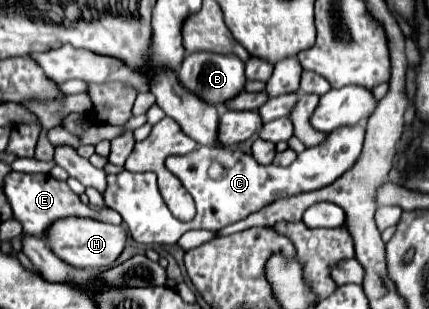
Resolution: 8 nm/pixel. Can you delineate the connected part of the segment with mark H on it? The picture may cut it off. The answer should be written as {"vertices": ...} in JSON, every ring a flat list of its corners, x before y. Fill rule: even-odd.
{"vertices":[[69,217,69,221,59,221,49,229,45,235,45,241,57,257,63,261,69,261,69,265,77,267,91,267,91,269,107,269,115,263,115,259,123,253,127,243,127,231,121,225,109,225,99,223,93,219,81,219,81,217]]}

